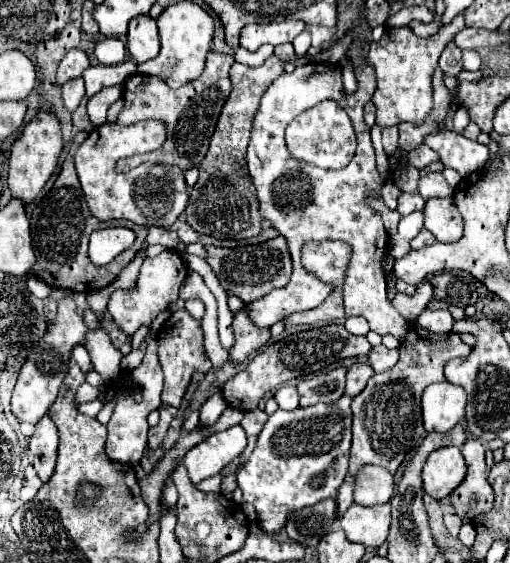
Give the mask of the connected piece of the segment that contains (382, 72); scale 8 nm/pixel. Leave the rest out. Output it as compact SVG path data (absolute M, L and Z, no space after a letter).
M454 17L452 23L442 25L436 35L418 37L410 25L390 27L388 33L382 35L378 43L370 43L368 53L364 57L354 59L354 67L372 65L376 73L376 91L372 101L376 105L376 125L388 127L398 123L414 123L422 125L424 119L432 111L432 75L438 67L438 57L446 43L454 39L454 35L462 29L464 19Z

